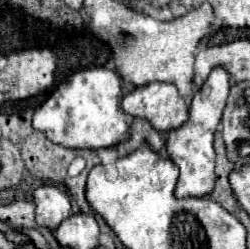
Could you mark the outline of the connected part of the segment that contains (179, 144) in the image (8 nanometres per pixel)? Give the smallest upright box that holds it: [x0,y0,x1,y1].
[167,67,229,197]

